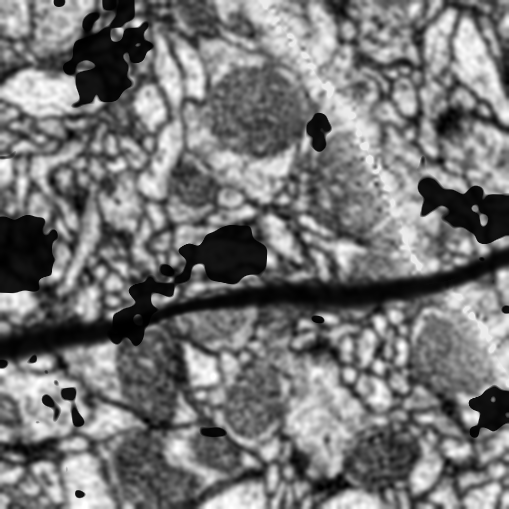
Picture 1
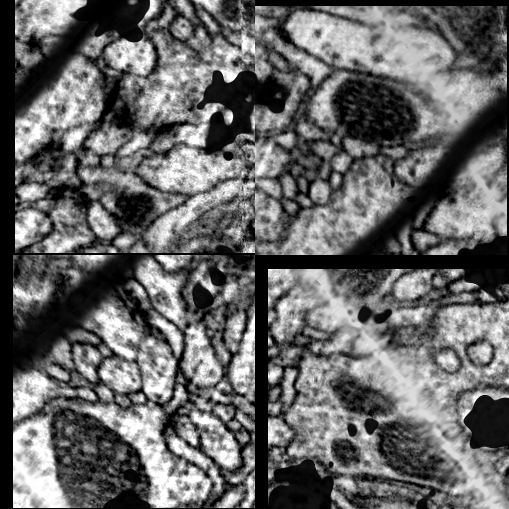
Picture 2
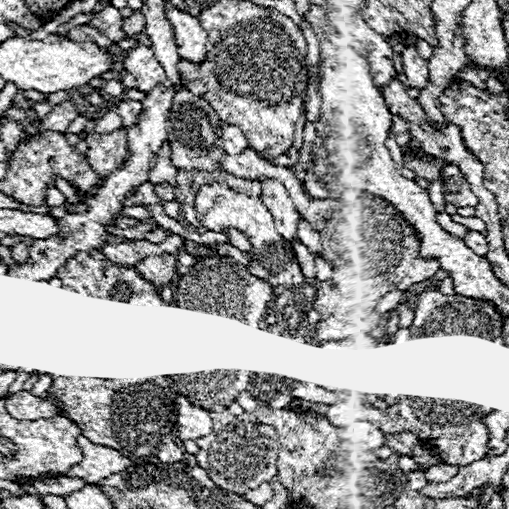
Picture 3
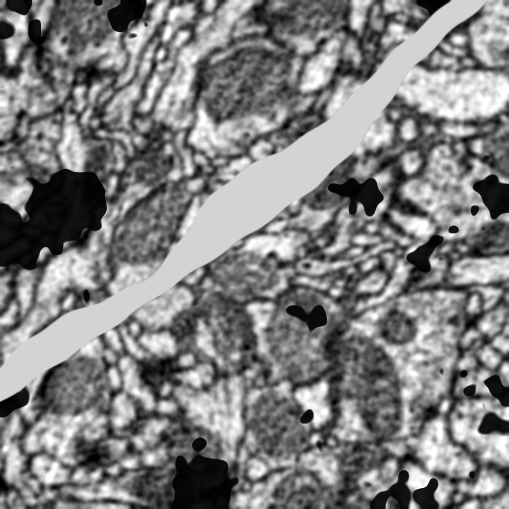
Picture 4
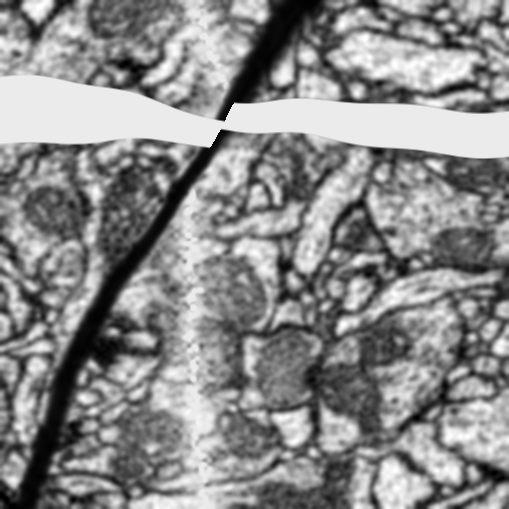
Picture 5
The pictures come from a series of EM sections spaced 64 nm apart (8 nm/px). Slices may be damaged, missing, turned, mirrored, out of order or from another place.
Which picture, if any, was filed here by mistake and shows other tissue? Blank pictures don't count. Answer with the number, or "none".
2

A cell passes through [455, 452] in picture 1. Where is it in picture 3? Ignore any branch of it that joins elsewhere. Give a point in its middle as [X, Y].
[436, 474]

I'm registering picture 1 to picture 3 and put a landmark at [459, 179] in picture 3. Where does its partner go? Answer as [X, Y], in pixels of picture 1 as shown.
[461, 234]

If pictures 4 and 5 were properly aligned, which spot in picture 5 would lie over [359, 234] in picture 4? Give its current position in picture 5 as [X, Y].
[334, 240]

